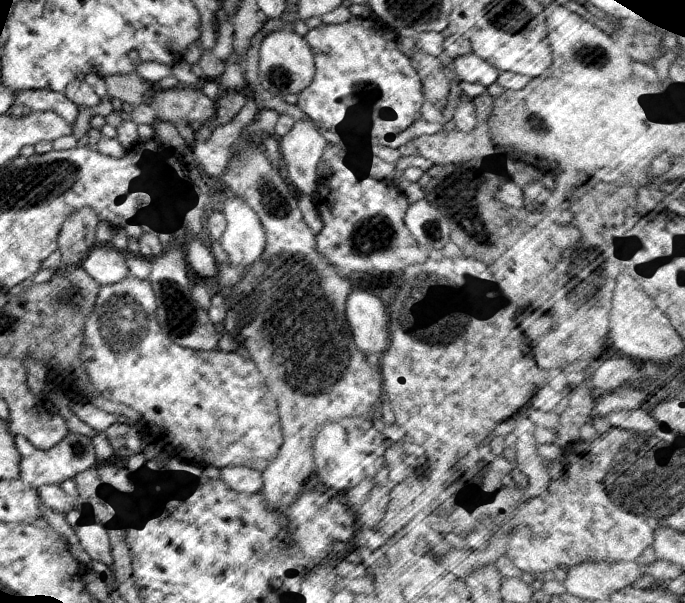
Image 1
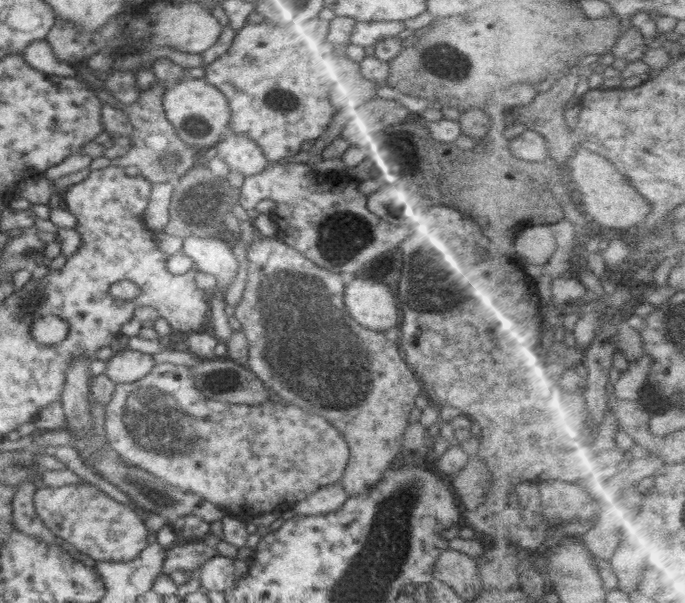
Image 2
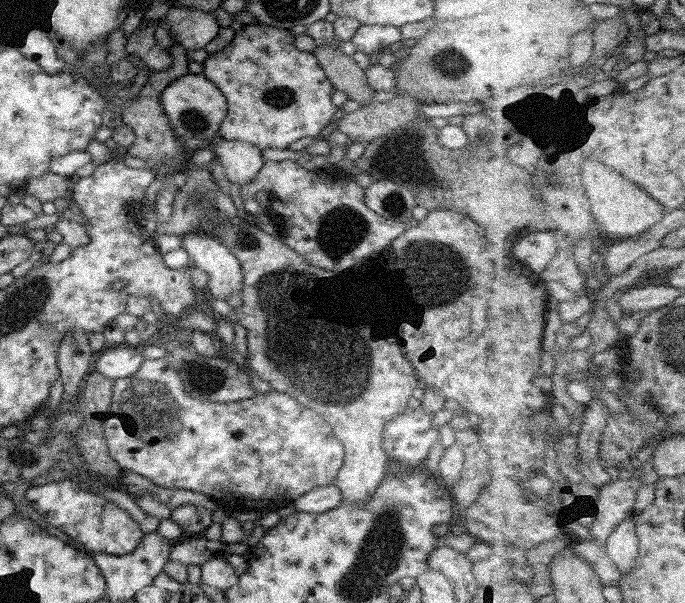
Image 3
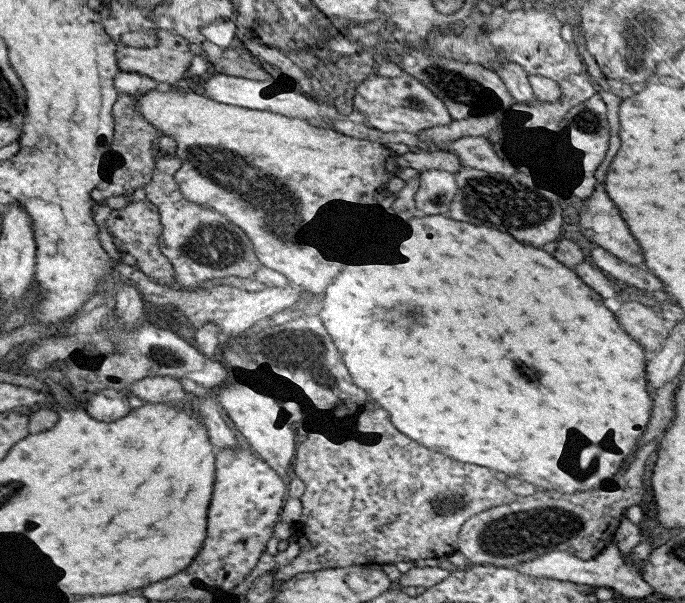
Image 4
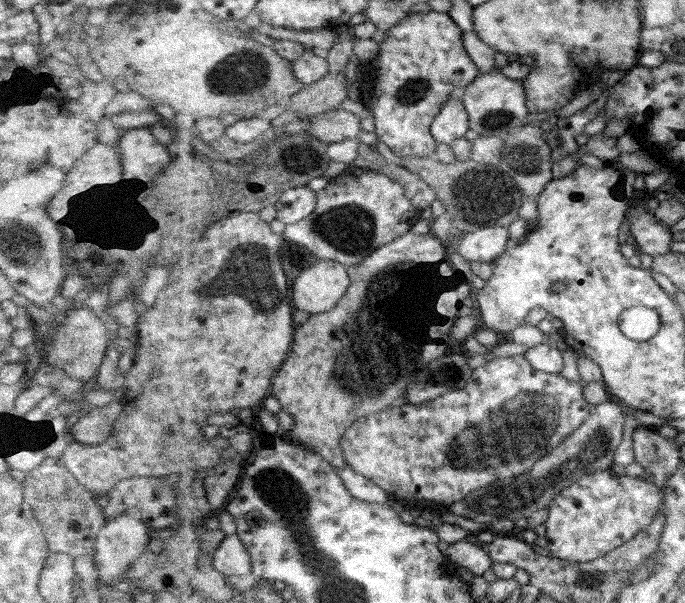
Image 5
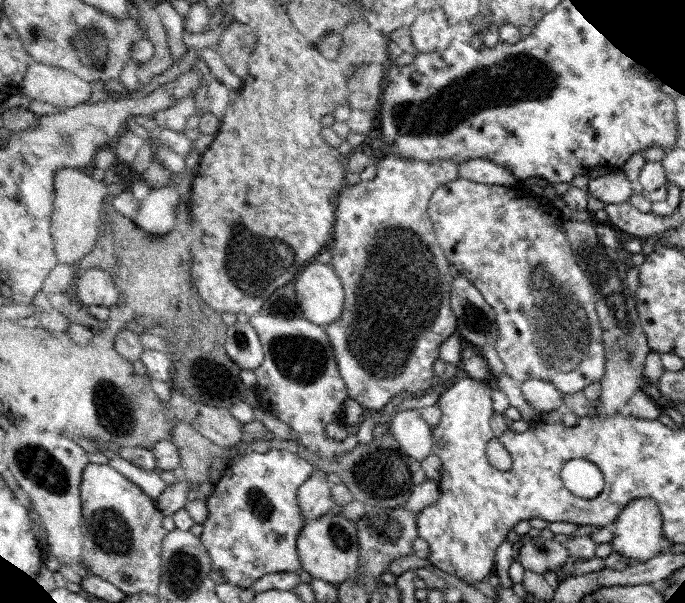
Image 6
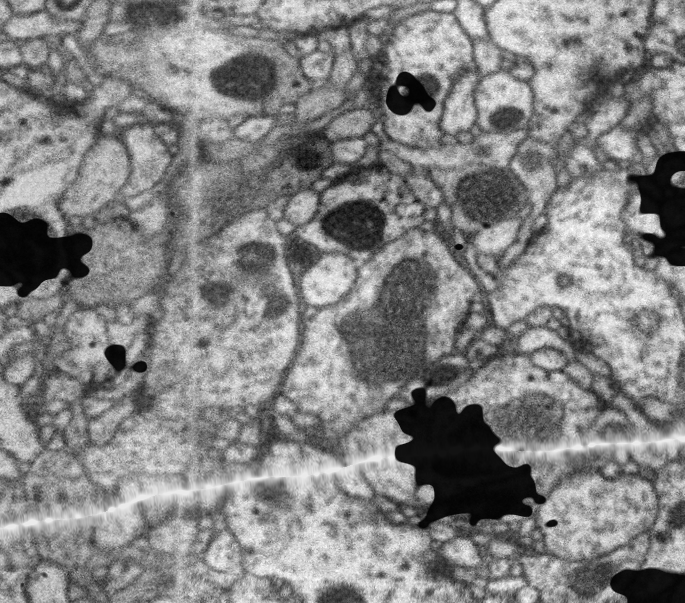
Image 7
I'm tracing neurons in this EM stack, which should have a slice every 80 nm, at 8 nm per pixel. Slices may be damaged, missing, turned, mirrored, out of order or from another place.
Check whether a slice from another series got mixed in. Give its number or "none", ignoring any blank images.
4

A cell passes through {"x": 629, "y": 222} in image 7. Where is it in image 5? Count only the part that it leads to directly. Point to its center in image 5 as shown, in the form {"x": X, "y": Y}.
{"x": 654, "y": 237}

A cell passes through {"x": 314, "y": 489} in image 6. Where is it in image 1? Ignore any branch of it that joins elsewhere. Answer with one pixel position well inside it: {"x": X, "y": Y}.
{"x": 301, "y": 148}

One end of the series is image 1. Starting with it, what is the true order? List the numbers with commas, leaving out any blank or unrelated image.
1, 3, 2, 6, 5, 7

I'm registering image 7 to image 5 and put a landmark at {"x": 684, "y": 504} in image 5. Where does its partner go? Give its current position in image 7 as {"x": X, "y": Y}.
{"x": 677, "y": 505}

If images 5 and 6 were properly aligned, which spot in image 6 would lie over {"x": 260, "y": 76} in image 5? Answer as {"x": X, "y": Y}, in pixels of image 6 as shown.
{"x": 134, "y": 419}

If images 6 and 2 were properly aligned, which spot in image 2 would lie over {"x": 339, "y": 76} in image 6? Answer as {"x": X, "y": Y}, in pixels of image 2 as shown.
{"x": 495, "y": 475}

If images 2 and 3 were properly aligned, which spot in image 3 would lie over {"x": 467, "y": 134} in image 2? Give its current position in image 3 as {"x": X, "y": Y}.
{"x": 470, "y": 139}

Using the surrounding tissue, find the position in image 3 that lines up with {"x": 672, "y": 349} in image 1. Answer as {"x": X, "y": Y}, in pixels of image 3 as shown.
{"x": 664, "y": 215}

